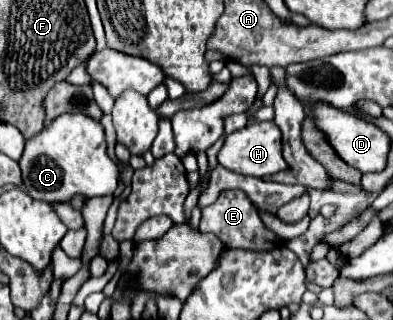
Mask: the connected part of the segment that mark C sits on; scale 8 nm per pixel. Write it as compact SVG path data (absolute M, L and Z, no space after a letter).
M64 113L28 139L18 163L22 169L24 191L30 193L30 197L48 203L68 203L76 195L82 195L84 199L112 195L120 175L118 165L106 153L104 127L100 121L82 113Z

